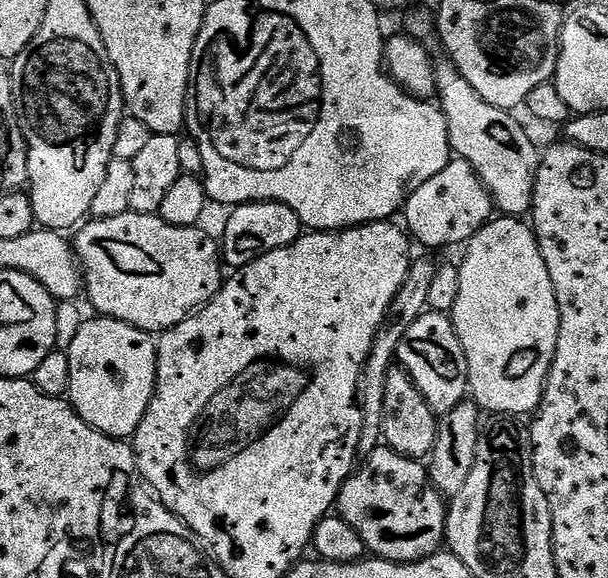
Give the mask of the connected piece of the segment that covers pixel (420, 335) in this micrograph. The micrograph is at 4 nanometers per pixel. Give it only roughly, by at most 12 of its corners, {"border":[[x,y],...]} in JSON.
{"border":[[427,310],[397,362],[441,417],[470,370],[449,314]]}

